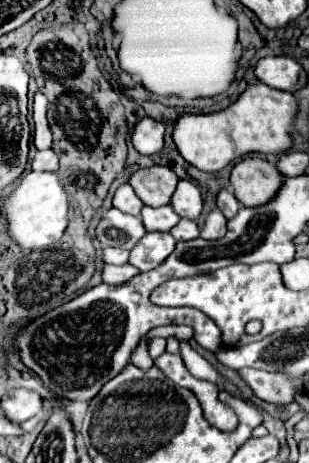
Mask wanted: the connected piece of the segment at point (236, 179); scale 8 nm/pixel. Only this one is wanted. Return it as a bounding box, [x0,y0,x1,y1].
[229,157,283,207]

